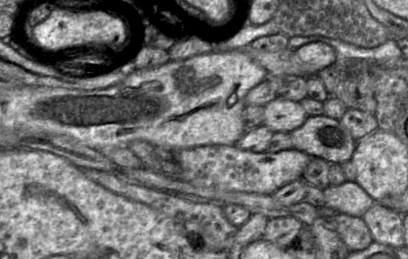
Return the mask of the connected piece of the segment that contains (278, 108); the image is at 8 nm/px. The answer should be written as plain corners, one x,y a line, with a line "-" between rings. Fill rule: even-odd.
275,99
264,106
263,125
273,132
291,133
302,126
307,118
299,102

